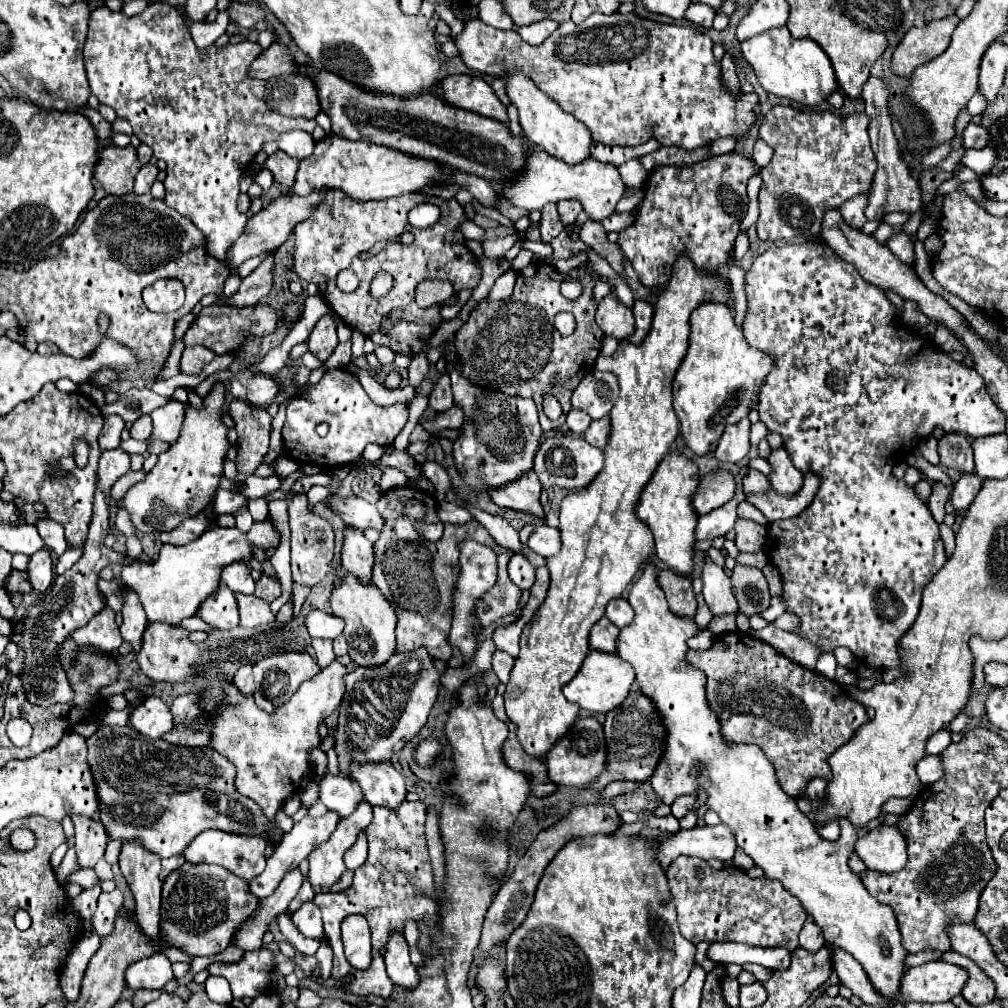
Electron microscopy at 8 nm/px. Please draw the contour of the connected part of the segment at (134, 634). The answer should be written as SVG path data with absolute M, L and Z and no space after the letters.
M133 592L125 594L125 606L123 606L121 614L123 614L121 636L125 642L131 644L131 652L139 652L143 632L147 628L147 620L145 620L145 612L143 612L143 608Z

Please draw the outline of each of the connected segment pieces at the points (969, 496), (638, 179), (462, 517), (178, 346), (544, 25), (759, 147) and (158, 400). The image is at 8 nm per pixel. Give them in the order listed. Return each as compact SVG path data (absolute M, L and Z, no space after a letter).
M961 474L951 492L951 502L957 510L967 510L981 488L981 480L975 474Z
M637 158L625 162L619 166L619 174L621 174L621 180L627 188L641 188L647 180L647 172L643 170L643 166L637 162Z
M439 502L437 516L439 516L441 522L453 522L453 524L463 524L463 522L473 518L465 508L451 504L451 502Z
M177 340L177 342L171 346L169 358L167 358L165 368L163 368L163 378L171 378L171 376L177 376L177 374L181 372L181 370L179 370L179 358L181 358L183 348L185 348L183 340Z
M541 20L541 22L537 22L537 24L521 26L521 28L517 28L517 32L519 32L519 36L521 36L527 44L537 46L537 44L541 44L543 40L547 40L547 38L555 32L557 26L559 26L559 24L553 22L553 20Z
M757 140L755 150L753 150L753 160L757 162L757 166L765 168L765 166L769 164L771 156L773 156L773 148L769 148L769 146L767 146L763 140Z
M143 388L143 390L127 390L127 392L121 392L117 396L115 402L107 404L103 408L103 414L109 416L109 414L119 414L125 422L135 422L139 416L143 414L151 414L153 410L157 410L159 406L167 404L171 398L165 398L165 396L159 396L155 394L151 388Z

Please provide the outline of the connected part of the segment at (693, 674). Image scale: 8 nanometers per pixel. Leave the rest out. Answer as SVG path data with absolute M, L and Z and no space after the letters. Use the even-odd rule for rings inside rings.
M647 566L643 576L631 586L629 604L635 610L635 618L629 626L621 630L619 640L617 640L617 654L635 668L635 682L639 684L639 690L653 702L665 728L665 750L651 776L651 786L657 792L657 796L665 804L671 804L675 798L685 796L685 794L699 796L699 790L703 788L707 794L707 800L705 800L707 808L717 812L721 822L731 828L737 846L743 848L745 854L749 854L755 860L755 866L759 866L769 880L779 880L783 888L787 888L787 892L791 892L791 896L795 896L801 902L801 908L807 912L807 916L811 916L813 922L821 928L825 942L829 946L841 948L843 952L849 952L855 960L859 960L871 984L883 996L897 998L899 980L905 970L903 960L907 952L901 946L901 934L899 934L899 926L897 926L893 910L887 904L881 904L877 898L873 898L863 886L861 878L857 876L865 872L865 864L853 852L853 846L859 838L857 828L853 828L849 820L841 818L839 838L835 842L823 840L815 832L815 826L809 822L809 818L801 814L795 798L789 798L781 790L775 768L765 756L765 752L761 752L761 748L757 748L755 744L733 744L733 742L723 740L721 724L715 712L711 712L707 704L705 672L701 672L699 668L693 668L693 664L687 662L687 650L689 650L687 640L699 634L701 628L695 624L693 618L677 618L667 608L667 600L661 588L657 586L653 566ZM697 764L701 764L701 768L699 768L699 774L693 776L691 768L695 768Z

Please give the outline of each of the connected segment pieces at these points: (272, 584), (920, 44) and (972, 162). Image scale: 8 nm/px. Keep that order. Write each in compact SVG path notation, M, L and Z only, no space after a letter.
M263 574L261 580L255 582L255 596L265 600L265 602L273 602L275 598L281 596L281 582L273 576Z
M949 16L943 20L933 20L921 28L913 26L893 52L891 58L893 74L901 78L909 78L917 66L943 54L959 22L961 20L957 16Z
M981 148L981 150L965 150L961 156L959 164L971 168L977 174L987 174L997 160L997 154L991 148Z

